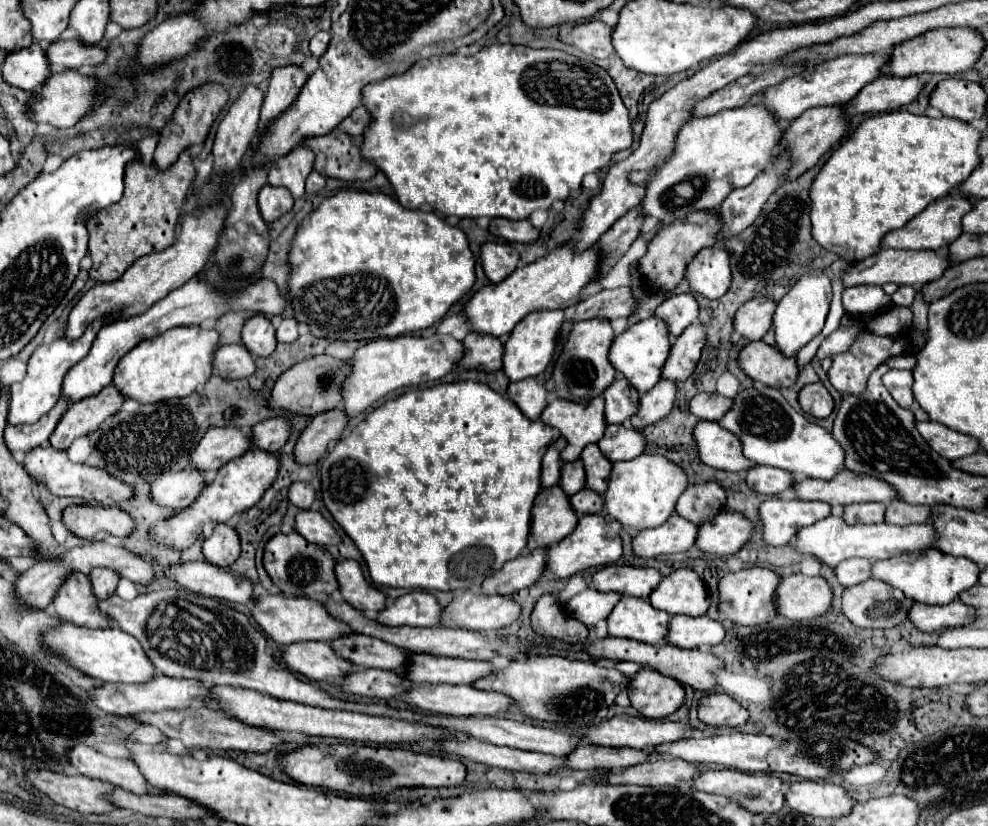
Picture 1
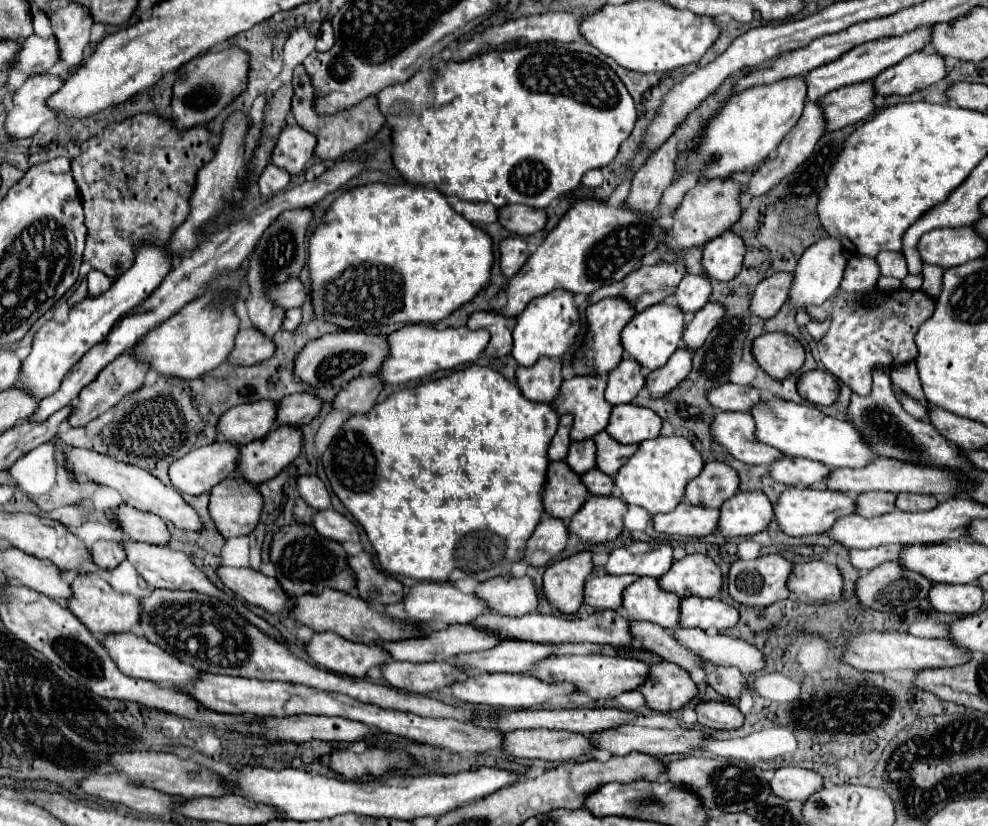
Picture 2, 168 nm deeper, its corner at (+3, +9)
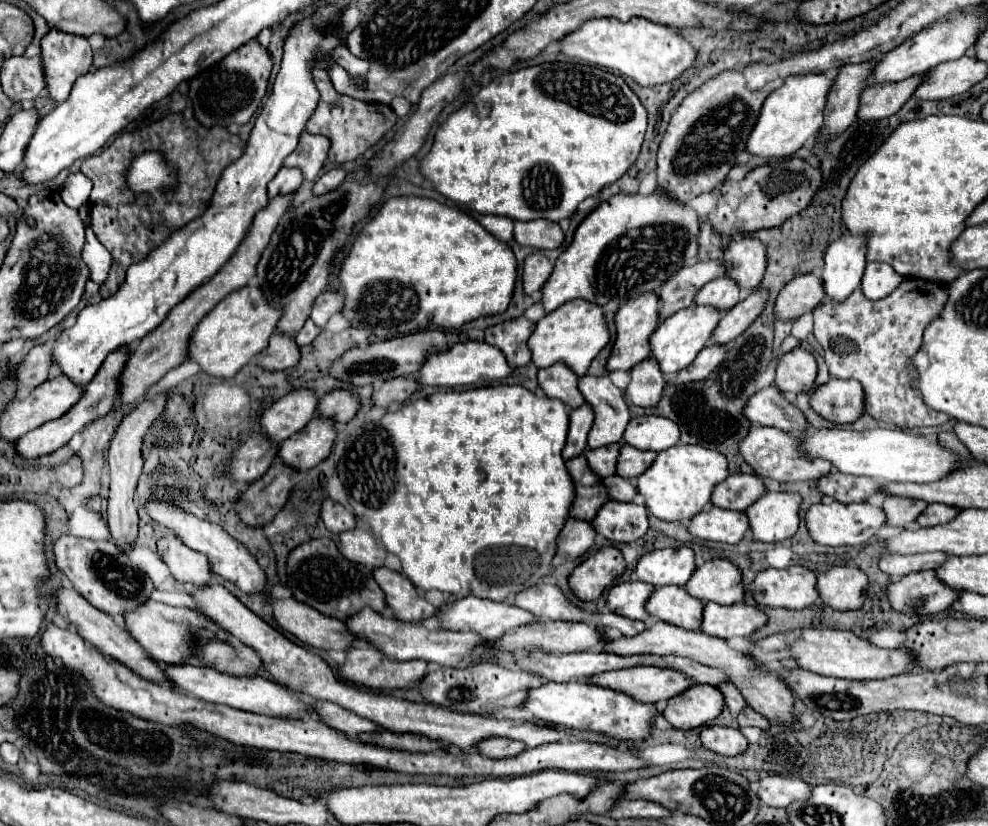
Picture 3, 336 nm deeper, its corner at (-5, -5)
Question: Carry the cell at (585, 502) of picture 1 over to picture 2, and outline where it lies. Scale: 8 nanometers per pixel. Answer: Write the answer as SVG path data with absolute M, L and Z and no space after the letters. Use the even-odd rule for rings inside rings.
M593 468L591 472L585 472L581 476L581 482L585 484L587 492L593 496L611 496L613 492L613 478L599 472L597 468Z

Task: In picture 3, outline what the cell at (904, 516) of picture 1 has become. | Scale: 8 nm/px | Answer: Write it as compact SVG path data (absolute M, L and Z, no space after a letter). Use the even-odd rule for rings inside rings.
M929 504L923 514L915 520L919 526L939 526L951 522L959 514L957 508L947 506L947 504Z

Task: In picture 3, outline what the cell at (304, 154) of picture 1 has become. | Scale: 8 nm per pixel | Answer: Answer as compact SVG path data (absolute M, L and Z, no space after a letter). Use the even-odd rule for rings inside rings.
M309 132L301 134L297 148L285 158L285 166L301 168L305 180L315 180L329 152L329 138Z

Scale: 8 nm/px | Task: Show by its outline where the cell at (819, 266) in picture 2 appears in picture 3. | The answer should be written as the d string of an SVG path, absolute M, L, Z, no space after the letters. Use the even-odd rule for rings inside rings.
M843 234L833 240L825 254L823 284L831 300L845 300L863 278L865 270L865 238L867 234Z

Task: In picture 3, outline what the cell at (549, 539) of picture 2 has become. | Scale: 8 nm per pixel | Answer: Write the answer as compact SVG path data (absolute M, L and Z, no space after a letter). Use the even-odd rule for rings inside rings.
M567 518L559 538L557 538L557 554L569 554L571 558L583 556L595 542L593 524L579 518Z

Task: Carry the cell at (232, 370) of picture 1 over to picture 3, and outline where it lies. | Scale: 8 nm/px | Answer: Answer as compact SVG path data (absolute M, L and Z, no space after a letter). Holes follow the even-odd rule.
M273 334L269 346L257 354L257 364L265 370L285 370L299 362L299 346L289 334Z

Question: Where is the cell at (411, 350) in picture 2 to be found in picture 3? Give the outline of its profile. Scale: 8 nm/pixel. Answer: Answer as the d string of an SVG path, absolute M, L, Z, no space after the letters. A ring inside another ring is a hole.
M471 340L471 342L461 342L459 346L451 346L449 352L441 352L427 358L427 362L419 372L419 382L431 384L431 386L465 386L479 380L501 380L511 372L513 370L505 362L505 356L501 354L501 350L497 350L487 342Z

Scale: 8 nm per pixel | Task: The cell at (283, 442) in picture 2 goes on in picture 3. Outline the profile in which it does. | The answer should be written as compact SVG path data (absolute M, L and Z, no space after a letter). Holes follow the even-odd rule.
M315 416L301 432L279 444L279 458L305 472L329 456L335 438L335 422L325 416Z

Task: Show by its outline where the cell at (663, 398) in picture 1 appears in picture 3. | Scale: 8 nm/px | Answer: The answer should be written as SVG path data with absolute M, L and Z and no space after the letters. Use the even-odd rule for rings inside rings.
M709 344L707 348L701 350L701 354L697 354L697 358L695 358L695 362L691 366L687 366L685 370L679 372L675 382L697 382L697 380L703 380L723 360L725 360L725 346L723 344Z

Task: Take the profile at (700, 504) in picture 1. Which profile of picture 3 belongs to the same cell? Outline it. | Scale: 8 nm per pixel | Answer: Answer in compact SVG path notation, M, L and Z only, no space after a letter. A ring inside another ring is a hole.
M731 474L727 480L717 484L711 502L715 506L719 506L719 508L743 512L743 510L747 510L749 504L755 504L763 494L765 494L765 484L763 484L763 480L759 476L755 476L755 474Z

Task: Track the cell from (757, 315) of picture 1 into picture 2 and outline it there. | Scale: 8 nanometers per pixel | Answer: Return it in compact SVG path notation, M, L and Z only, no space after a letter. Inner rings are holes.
M777 272L777 274L765 278L763 282L759 282L759 286L755 288L755 292L751 296L751 304L749 304L751 314L757 318L763 318L763 320L773 318L787 300L791 280L793 280L793 274Z

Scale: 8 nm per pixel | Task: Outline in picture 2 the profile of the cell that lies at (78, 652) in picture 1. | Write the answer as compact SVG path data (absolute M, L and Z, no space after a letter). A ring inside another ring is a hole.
M133 632L105 634L101 638L101 646L109 652L109 656L113 656L117 668L121 668L121 672L125 672L127 676L133 676L133 678L157 680L157 684L183 684L183 682L191 682L199 676L199 670L195 670L189 664L179 662L175 656L163 652L161 648L157 648L155 644L151 644L149 640L145 640L143 636L137 636Z

